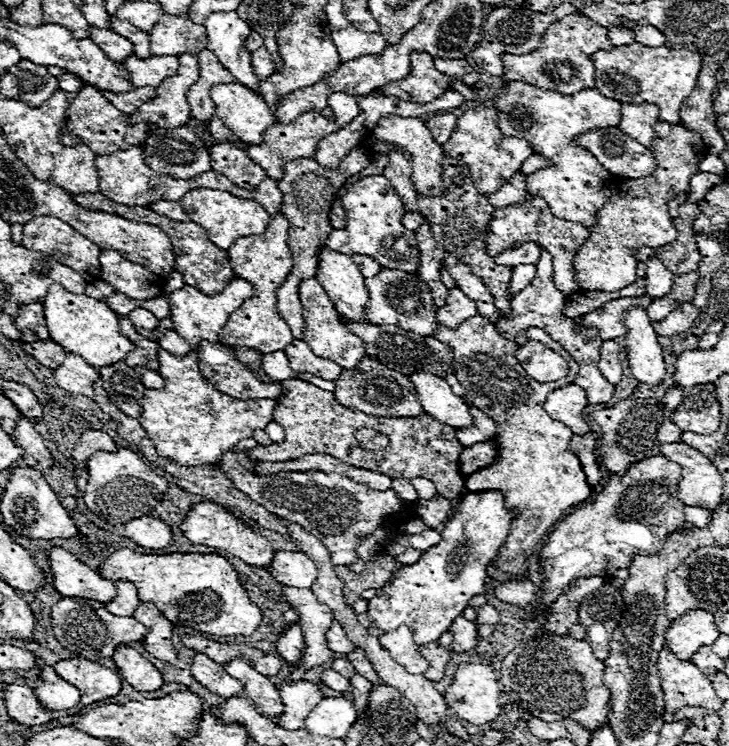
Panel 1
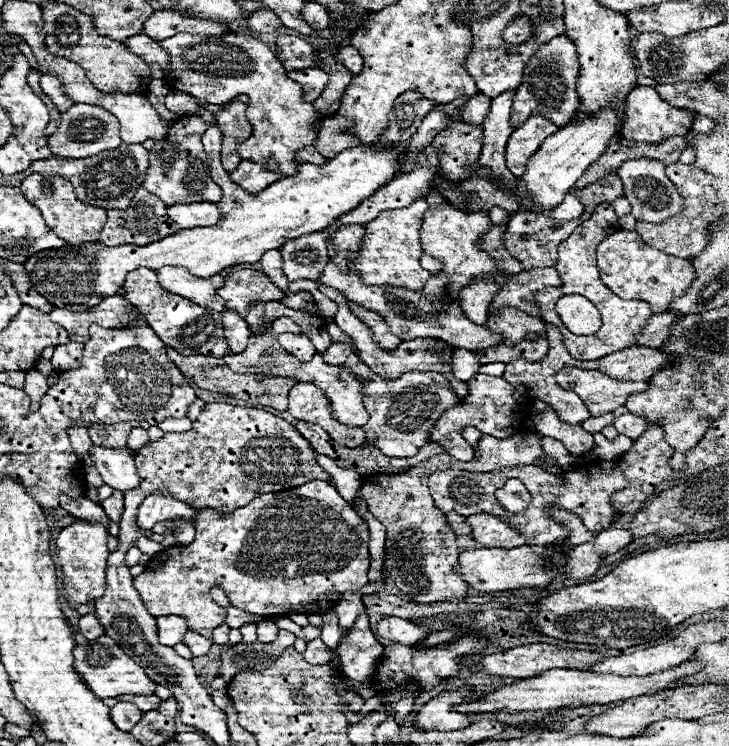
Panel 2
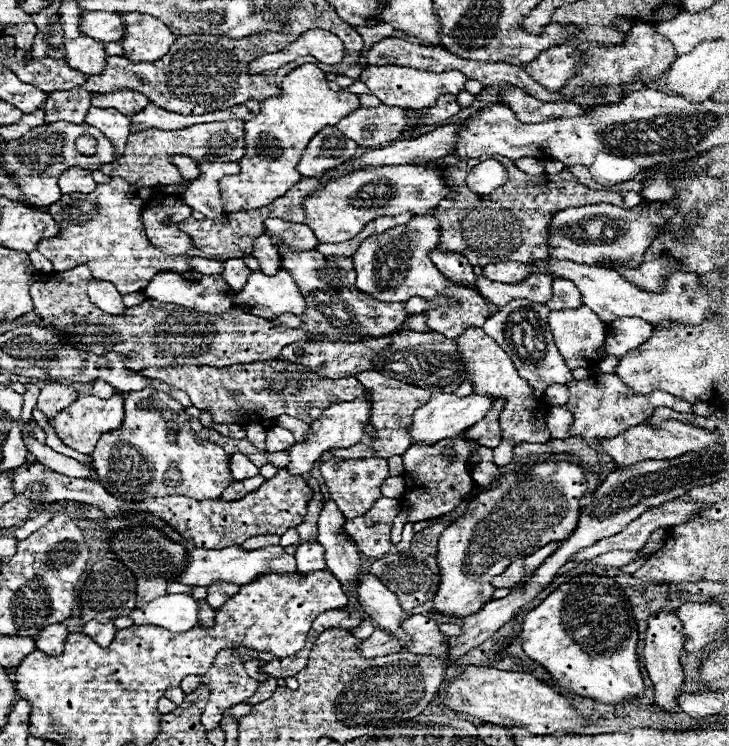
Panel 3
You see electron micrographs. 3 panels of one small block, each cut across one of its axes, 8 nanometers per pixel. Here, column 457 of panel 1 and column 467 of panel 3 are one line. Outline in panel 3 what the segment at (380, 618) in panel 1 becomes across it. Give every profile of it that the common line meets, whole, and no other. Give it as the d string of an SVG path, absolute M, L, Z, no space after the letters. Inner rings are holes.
M546 460L502 476L496 488L480 492L468 512L448 526L438 540L440 584L432 610L440 616L464 620L492 600L490 582L514 560L534 554L554 540L566 540L580 518L580 498L586 492L586 474L572 462Z

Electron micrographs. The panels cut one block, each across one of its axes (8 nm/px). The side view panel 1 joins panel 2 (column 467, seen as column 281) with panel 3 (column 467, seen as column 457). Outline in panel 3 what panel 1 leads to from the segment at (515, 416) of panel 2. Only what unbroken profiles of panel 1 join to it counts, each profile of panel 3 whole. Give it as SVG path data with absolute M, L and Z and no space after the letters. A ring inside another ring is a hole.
M464 432L454 438L444 438L432 446L412 444L404 452L404 482L406 492L402 502L410 504L408 522L420 522L428 518L438 518L456 510L468 496L472 496L476 482L470 476L470 458L480 448L478 442L464 438Z

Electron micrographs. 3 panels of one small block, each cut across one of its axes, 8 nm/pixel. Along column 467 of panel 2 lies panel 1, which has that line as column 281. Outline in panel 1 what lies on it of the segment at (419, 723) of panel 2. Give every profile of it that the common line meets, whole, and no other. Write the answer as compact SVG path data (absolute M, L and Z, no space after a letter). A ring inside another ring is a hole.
M298 680L288 686L282 686L280 698L286 706L286 712L278 716L276 724L286 730L298 730L298 728L304 728L302 722L308 716L308 712L316 706L316 702L320 702L322 692L314 682Z

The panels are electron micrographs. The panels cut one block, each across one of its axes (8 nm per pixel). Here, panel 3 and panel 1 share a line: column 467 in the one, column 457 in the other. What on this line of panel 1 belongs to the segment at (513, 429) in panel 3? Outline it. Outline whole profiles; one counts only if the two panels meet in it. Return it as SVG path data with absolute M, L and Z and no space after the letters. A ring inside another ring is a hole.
M484 316L468 318L458 330L438 326L434 334L434 338L440 338L442 342L448 342L448 346L452 346L456 378L466 392L466 400L484 410L490 418L496 418L500 426L500 434L496 434L494 438L496 442L500 442L498 460L490 468L480 468L478 472L470 474L466 488L470 492L500 490L504 494L506 508L516 510L518 516L512 520L510 536L492 562L492 566L510 574L512 580L528 578L528 558L536 552L548 528L564 514L566 508L584 502L592 494L578 456L570 452L572 432L562 422L552 420L542 408L546 396L552 390L572 384L578 374L578 364L541 328L529 328L525 337L542 342L566 359L570 366L568 376L546 384L530 378L514 356L518 348L516 342L506 340L496 330L496 324L486 320Z

